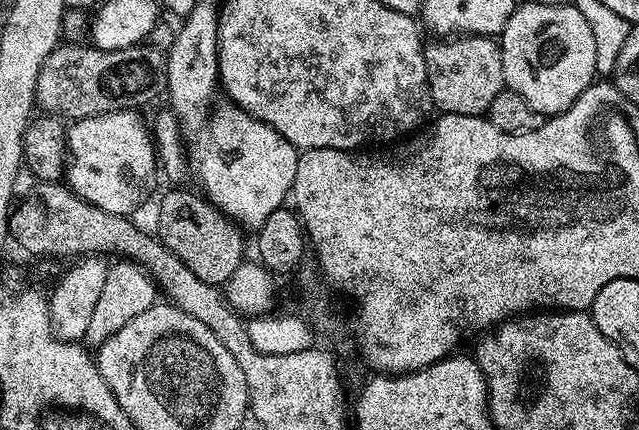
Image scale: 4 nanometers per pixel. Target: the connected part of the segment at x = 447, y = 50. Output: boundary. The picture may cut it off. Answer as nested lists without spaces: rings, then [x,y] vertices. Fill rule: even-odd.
[[[463,35],[433,42],[437,43],[424,44],[433,107],[441,115],[484,116],[495,96],[506,90],[500,42],[487,35]]]

